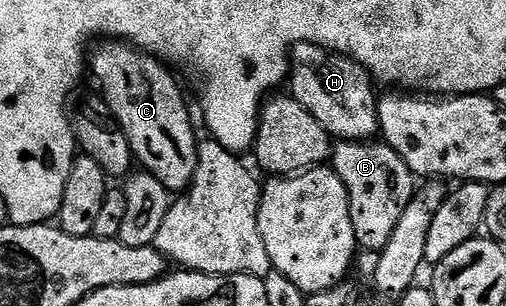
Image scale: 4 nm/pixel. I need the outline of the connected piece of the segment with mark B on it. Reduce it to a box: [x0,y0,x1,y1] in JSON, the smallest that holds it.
[331,141,415,252]

